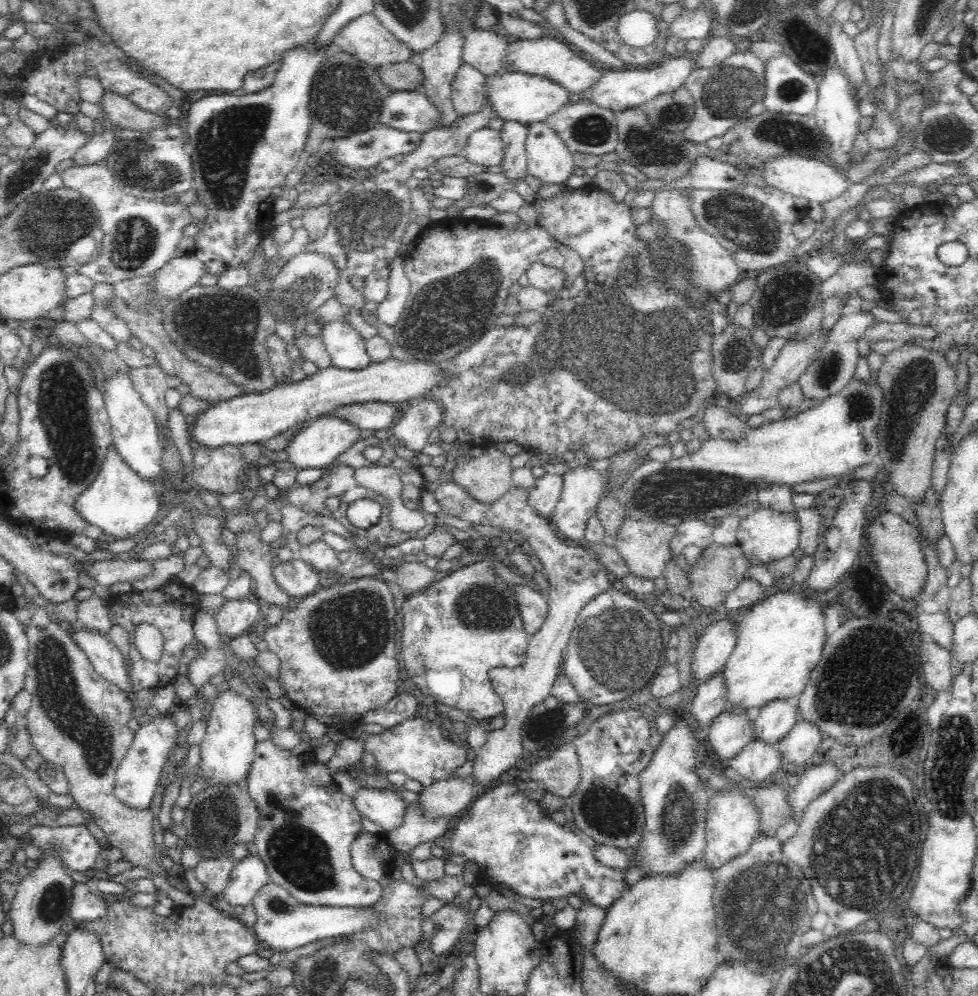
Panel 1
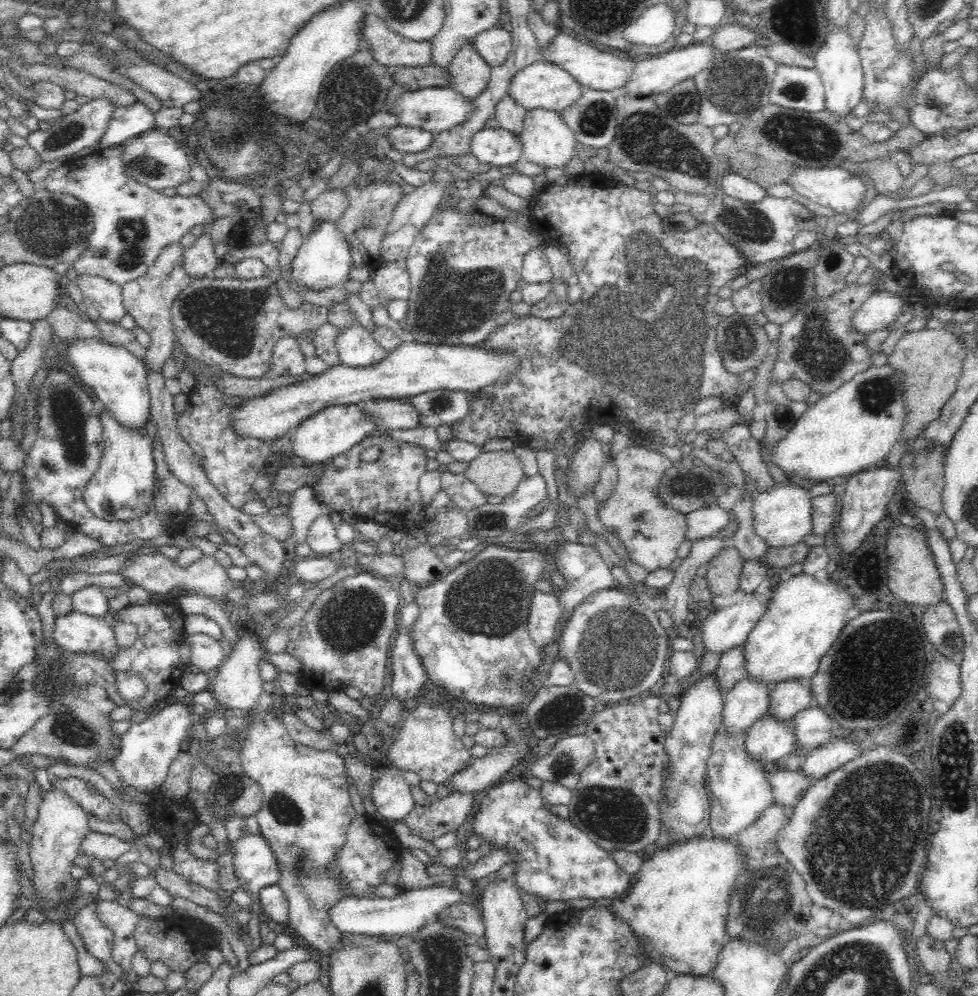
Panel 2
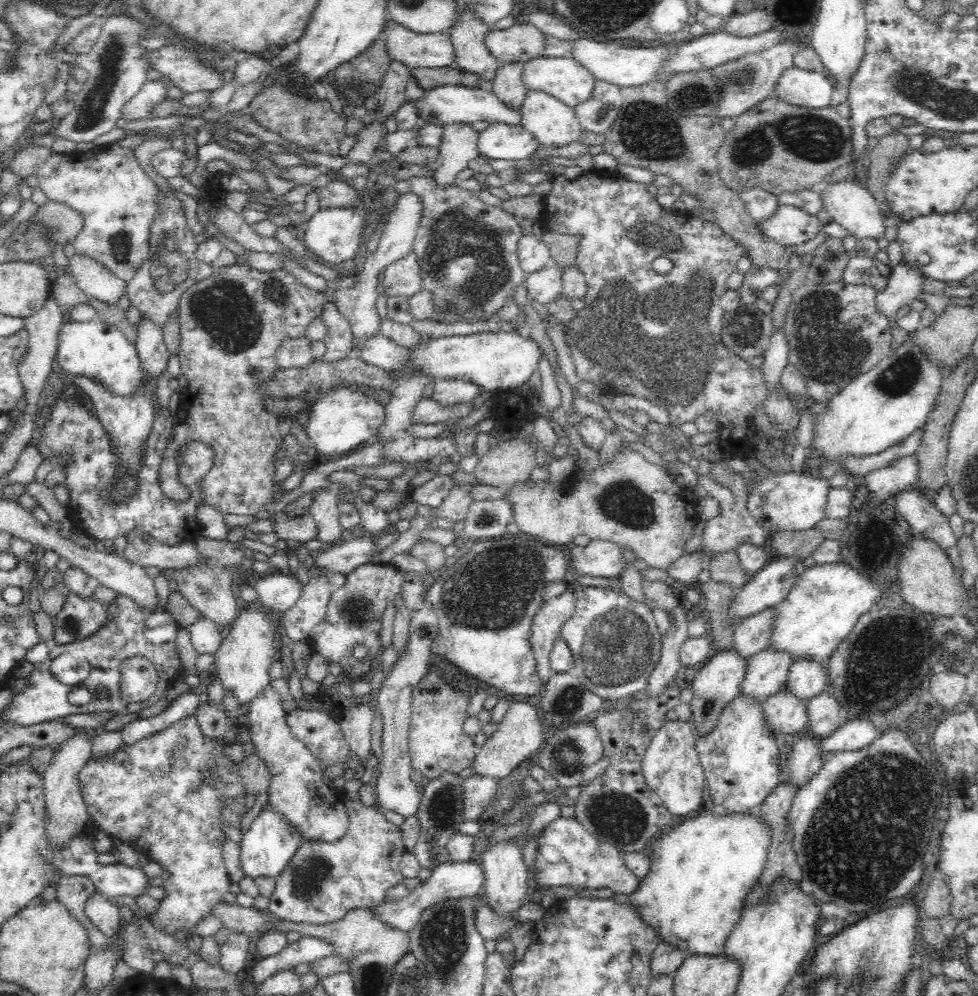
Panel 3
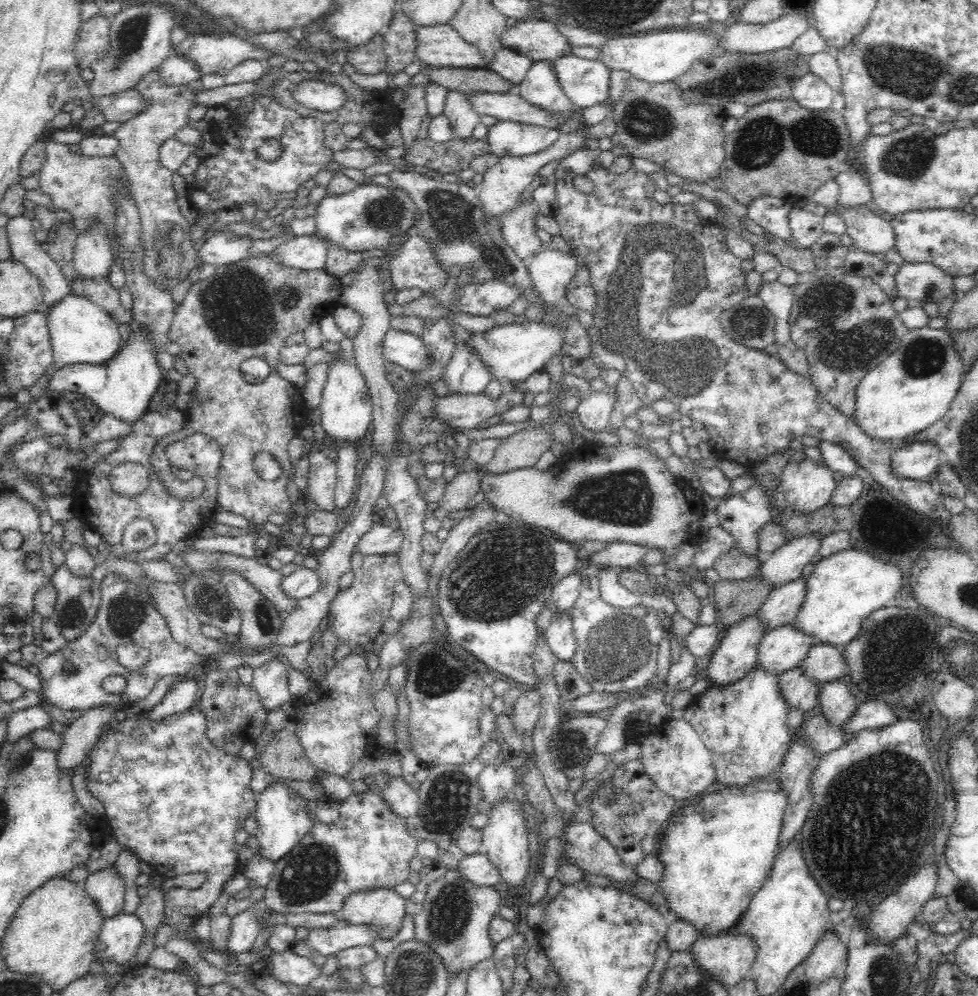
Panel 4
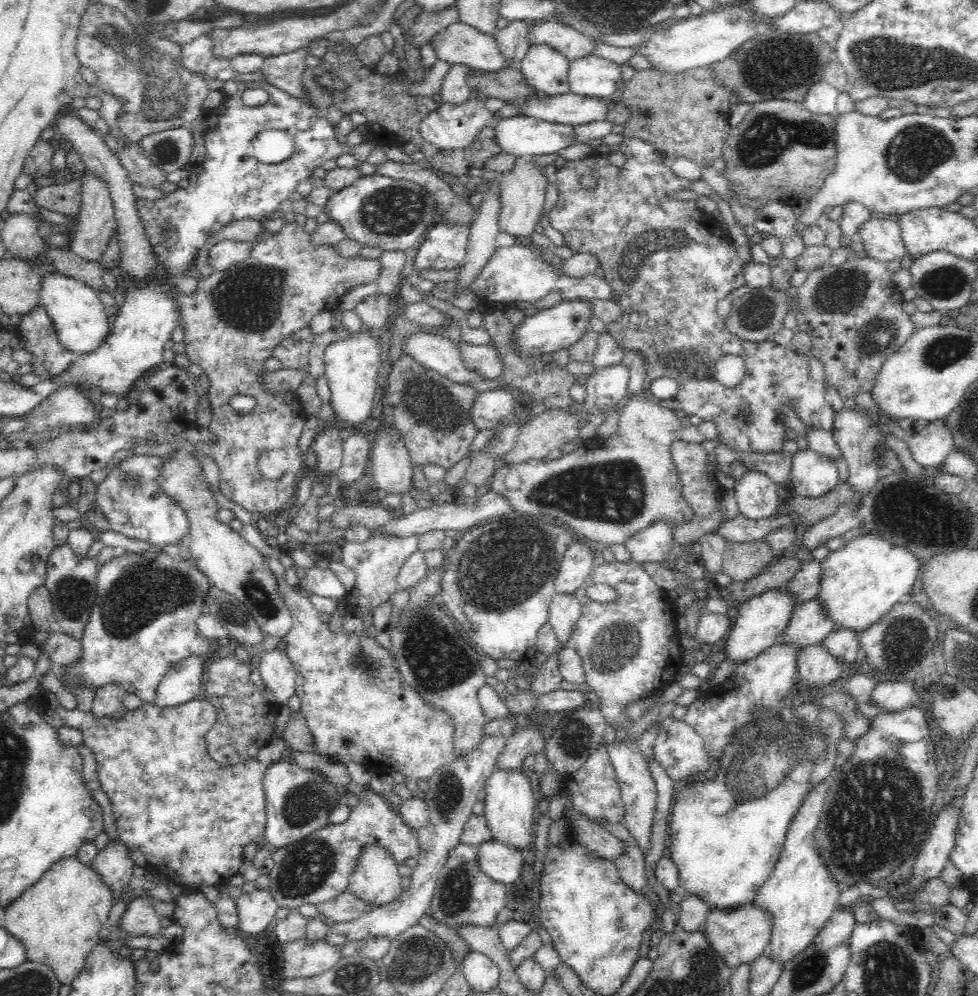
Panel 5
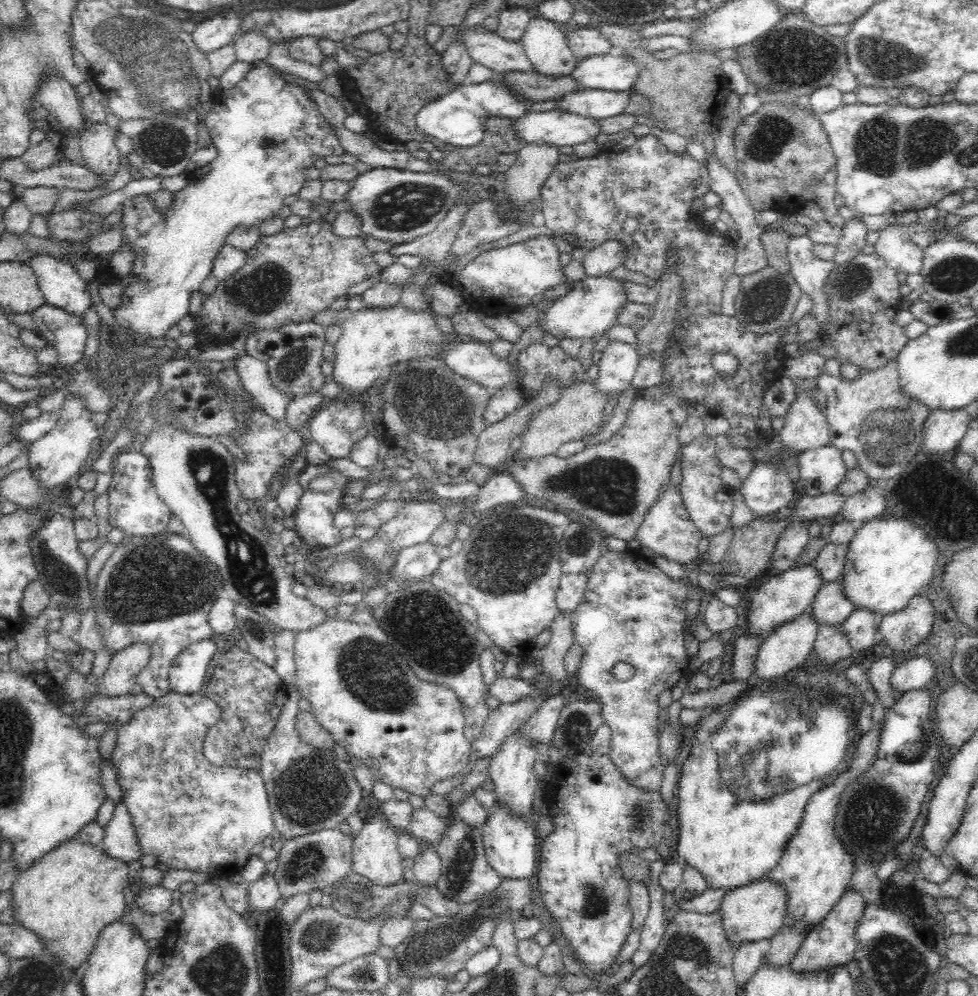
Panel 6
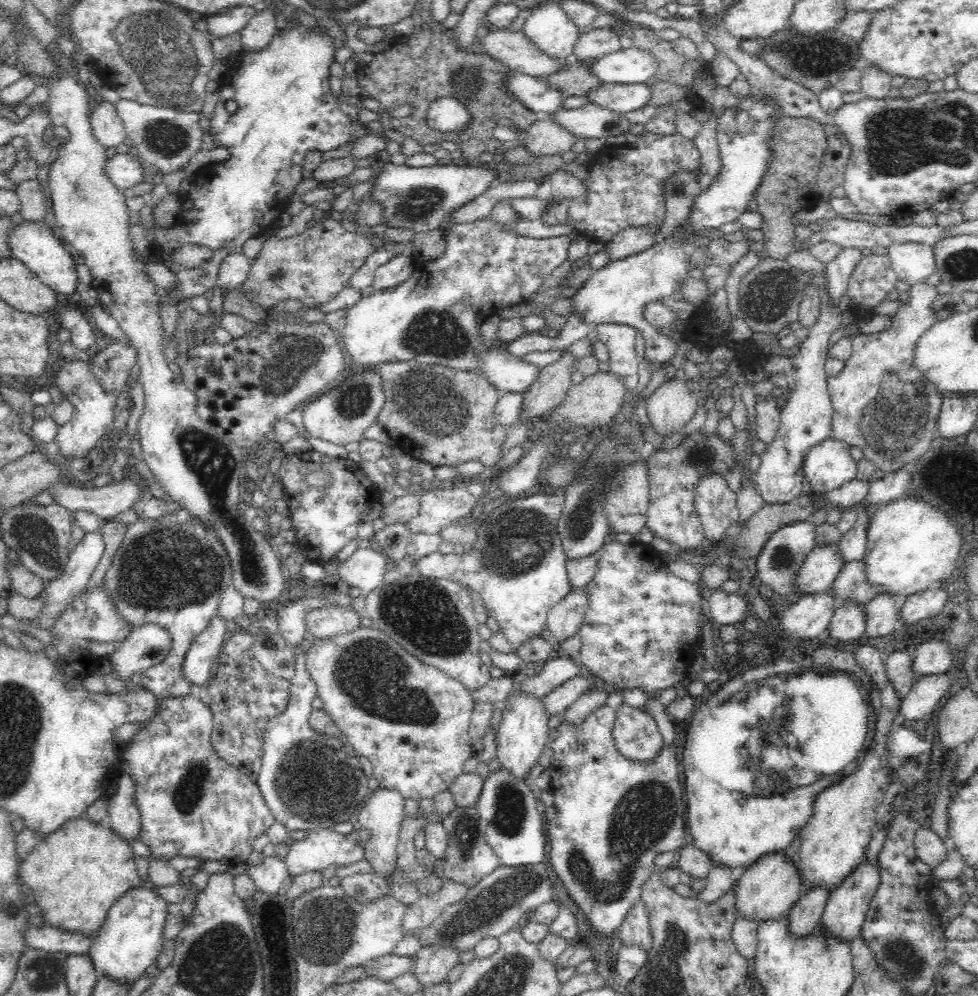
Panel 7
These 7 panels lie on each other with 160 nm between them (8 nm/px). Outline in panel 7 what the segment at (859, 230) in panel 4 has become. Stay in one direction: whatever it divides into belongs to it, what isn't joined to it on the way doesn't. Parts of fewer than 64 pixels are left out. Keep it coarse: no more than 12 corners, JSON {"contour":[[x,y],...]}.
{"contour":[[891,244],[887,255],[898,281],[926,283],[936,272],[933,245]]}

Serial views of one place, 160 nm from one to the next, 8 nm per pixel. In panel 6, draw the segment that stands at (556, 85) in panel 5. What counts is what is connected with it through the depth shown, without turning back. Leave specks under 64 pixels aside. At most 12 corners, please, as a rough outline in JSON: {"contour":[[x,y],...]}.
{"contour":[[532,15],[521,39],[536,72],[562,76],[579,60],[565,26]]}

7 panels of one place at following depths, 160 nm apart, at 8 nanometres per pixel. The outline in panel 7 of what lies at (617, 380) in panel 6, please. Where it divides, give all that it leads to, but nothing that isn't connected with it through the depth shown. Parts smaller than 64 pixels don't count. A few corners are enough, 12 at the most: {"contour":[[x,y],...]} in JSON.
{"contour":[[596,324],[609,350],[610,372],[628,391],[638,386],[634,327]]}

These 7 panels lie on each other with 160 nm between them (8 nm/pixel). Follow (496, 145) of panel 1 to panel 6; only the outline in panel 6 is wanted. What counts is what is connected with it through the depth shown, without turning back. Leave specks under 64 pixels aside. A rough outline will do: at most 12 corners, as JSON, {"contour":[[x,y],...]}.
{"contour":[[567,110],[530,111],[516,135],[538,144],[594,141],[601,122]]}

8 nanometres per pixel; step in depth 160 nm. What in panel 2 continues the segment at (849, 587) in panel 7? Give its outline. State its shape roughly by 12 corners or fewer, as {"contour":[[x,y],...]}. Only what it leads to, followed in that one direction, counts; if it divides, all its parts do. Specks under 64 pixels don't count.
{"contour":[[756,677],[724,695],[722,728],[747,731],[769,712],[771,688]]}

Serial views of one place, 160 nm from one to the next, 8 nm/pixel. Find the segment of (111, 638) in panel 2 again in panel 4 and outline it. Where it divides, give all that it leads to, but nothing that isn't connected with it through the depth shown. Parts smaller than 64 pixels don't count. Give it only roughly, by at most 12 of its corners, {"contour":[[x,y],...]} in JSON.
{"contour":[[65,563],[50,580],[55,622],[75,640],[96,619],[101,583]]}

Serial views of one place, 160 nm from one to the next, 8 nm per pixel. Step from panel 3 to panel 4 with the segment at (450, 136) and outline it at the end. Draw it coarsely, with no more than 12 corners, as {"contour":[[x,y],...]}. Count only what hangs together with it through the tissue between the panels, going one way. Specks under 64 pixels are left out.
{"contour":[[448,90],[443,112],[456,139],[471,138],[481,115],[465,93]]}

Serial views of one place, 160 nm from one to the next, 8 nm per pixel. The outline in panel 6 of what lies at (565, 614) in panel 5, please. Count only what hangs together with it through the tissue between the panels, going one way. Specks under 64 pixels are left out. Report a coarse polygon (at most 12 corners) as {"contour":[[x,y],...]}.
{"contour":[[562,572],[556,591],[561,612],[583,601],[586,572]]}

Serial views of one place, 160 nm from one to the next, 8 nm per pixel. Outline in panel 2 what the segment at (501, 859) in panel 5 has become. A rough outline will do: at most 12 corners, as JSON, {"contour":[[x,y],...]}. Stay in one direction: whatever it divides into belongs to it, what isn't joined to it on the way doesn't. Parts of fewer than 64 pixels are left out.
{"contour":[[451,884],[394,898],[344,897],[331,910],[348,934],[412,936],[467,896]]}

